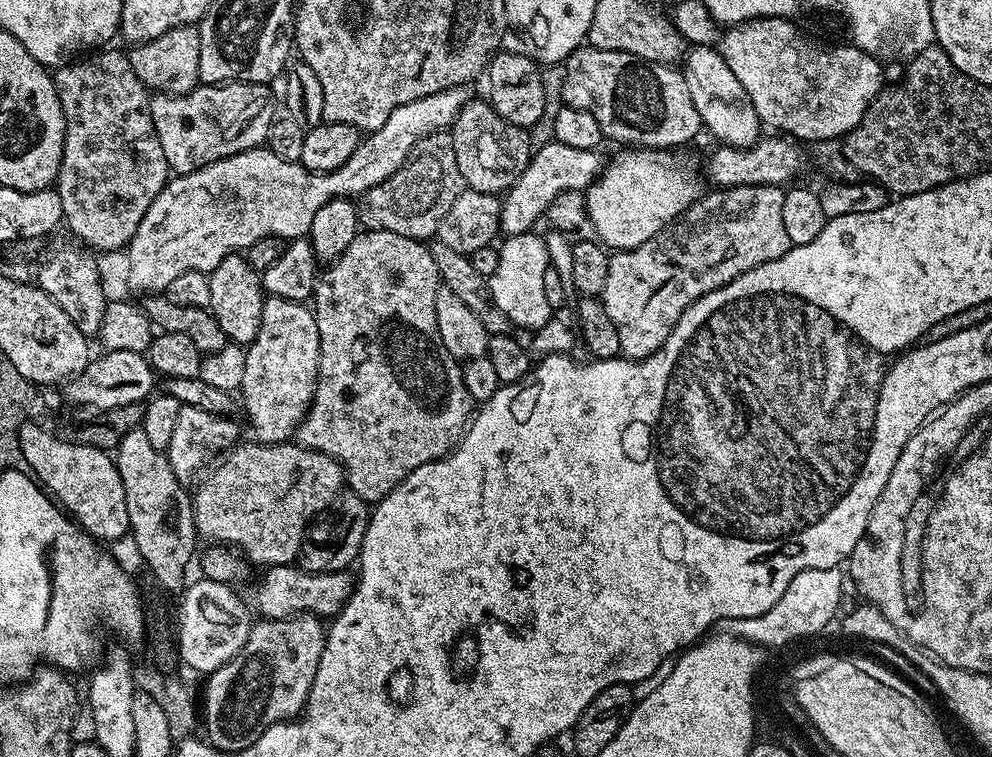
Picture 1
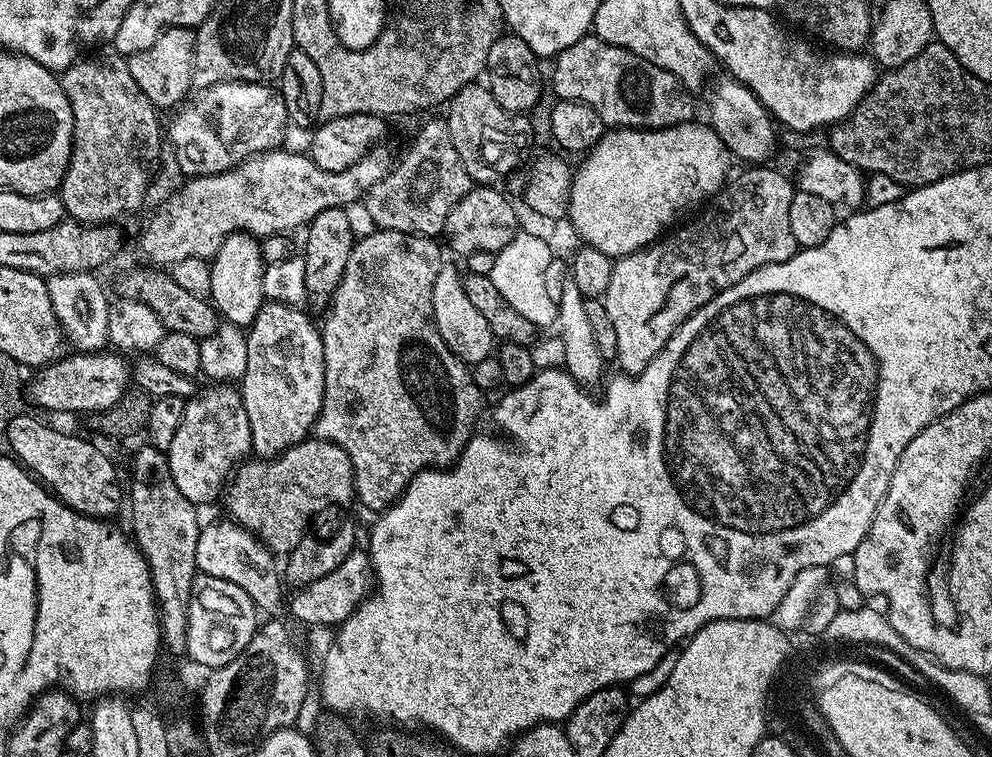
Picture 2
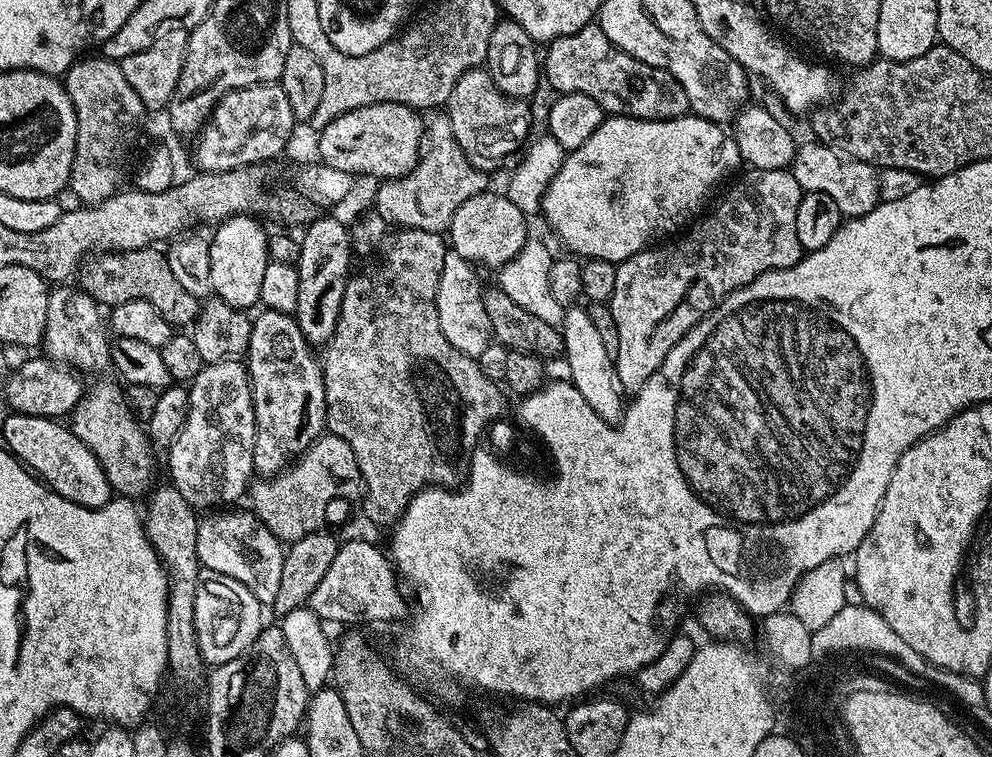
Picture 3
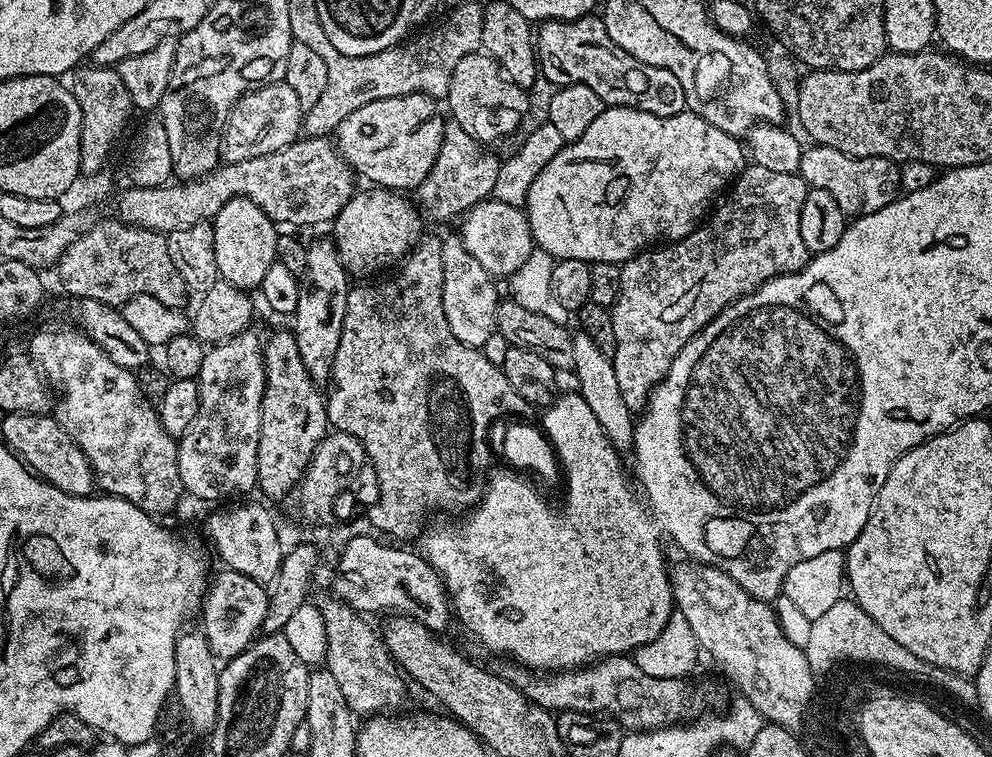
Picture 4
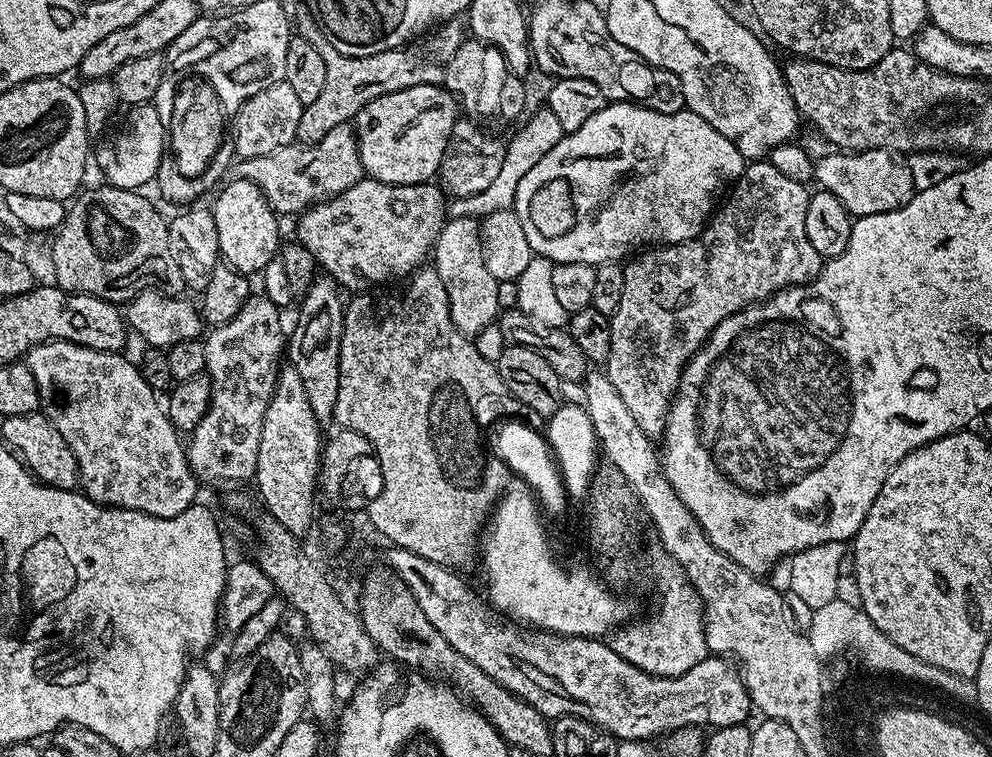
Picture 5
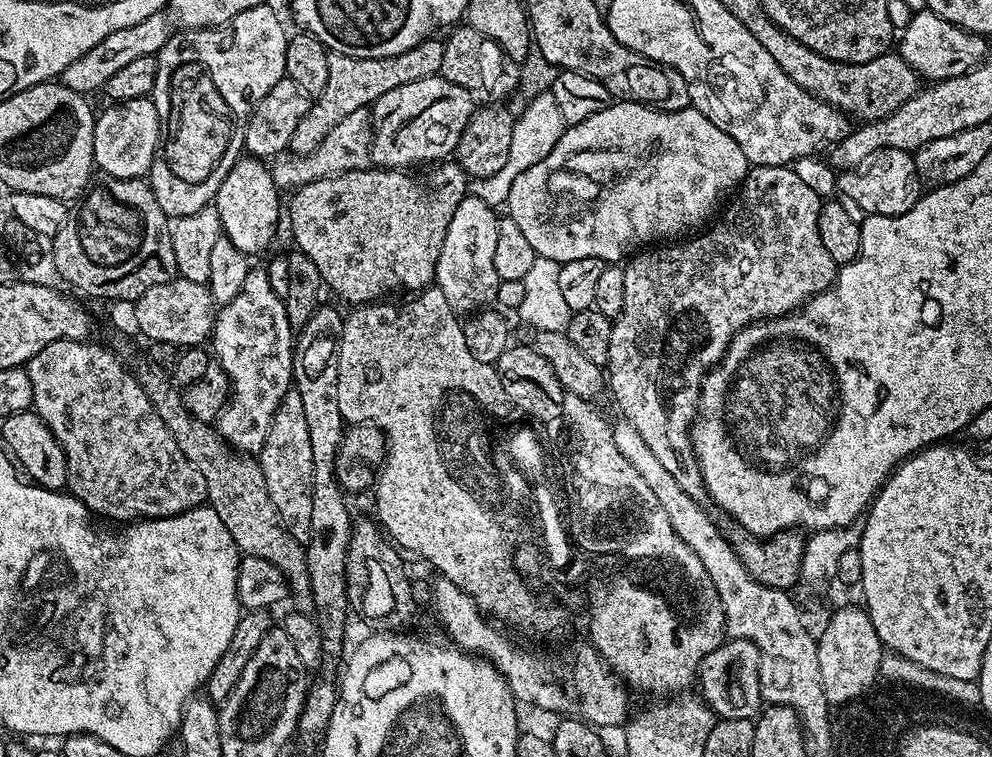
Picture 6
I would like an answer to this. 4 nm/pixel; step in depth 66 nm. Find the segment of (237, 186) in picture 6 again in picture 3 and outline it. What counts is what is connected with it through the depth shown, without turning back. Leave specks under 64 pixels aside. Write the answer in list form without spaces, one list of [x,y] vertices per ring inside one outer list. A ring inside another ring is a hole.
[[[237,214],[215,225],[216,233],[208,240],[210,250],[210,282],[213,293],[232,308],[252,310],[260,304],[262,277],[270,263],[269,233],[252,214]]]

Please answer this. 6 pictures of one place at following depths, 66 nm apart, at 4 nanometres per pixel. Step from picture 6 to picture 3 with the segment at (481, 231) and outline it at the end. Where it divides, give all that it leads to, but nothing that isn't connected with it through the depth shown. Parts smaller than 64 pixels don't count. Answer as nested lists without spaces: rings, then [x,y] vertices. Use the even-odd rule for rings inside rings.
[[[450,250],[446,254],[442,274],[438,278],[436,295],[438,326],[442,326],[442,334],[446,334],[446,342],[450,342],[454,350],[473,358],[479,358],[482,350],[486,350],[486,346],[494,340],[490,318],[486,318],[484,288],[476,272],[479,271],[469,260]]]

